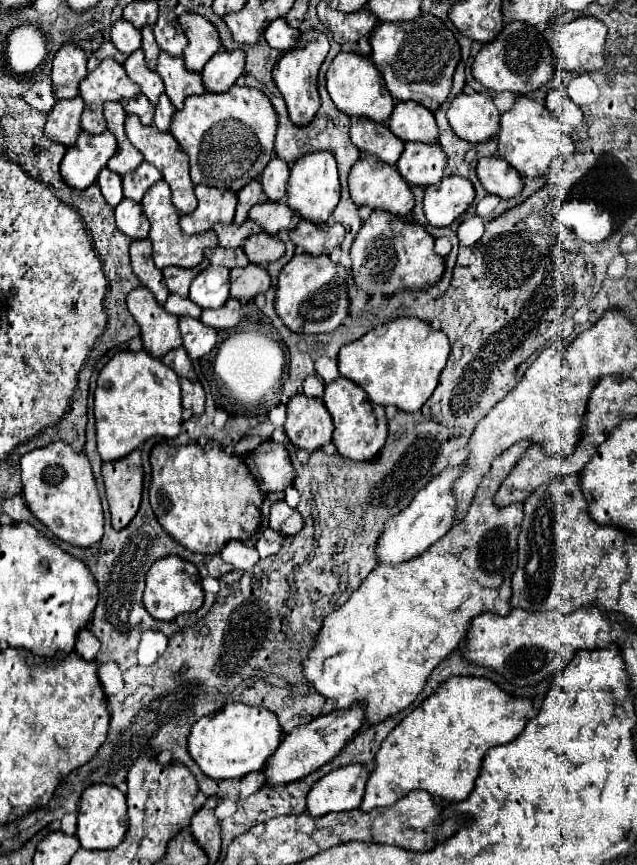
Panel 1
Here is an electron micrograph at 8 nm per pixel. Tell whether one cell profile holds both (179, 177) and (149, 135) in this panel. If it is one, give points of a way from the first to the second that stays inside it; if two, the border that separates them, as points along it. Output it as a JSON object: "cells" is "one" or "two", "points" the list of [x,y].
{"cells":"one","points":[[168,154]]}

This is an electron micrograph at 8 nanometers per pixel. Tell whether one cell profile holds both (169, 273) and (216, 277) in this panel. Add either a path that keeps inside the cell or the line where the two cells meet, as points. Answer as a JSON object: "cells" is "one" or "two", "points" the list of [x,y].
{"cells":"two","points":[[189,297],[190,287],[193,283],[193,280],[195,280],[195,278],[201,272],[203,272],[205,268],[208,268],[210,265]]}

